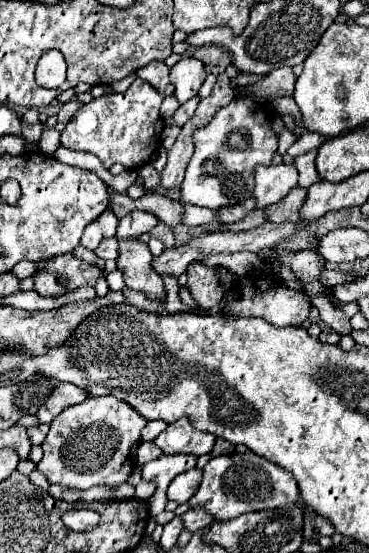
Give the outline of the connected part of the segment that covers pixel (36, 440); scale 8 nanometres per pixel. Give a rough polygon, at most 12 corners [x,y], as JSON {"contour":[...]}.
{"contour":[[35,425],[27,433],[33,445],[41,445],[49,425]]}

